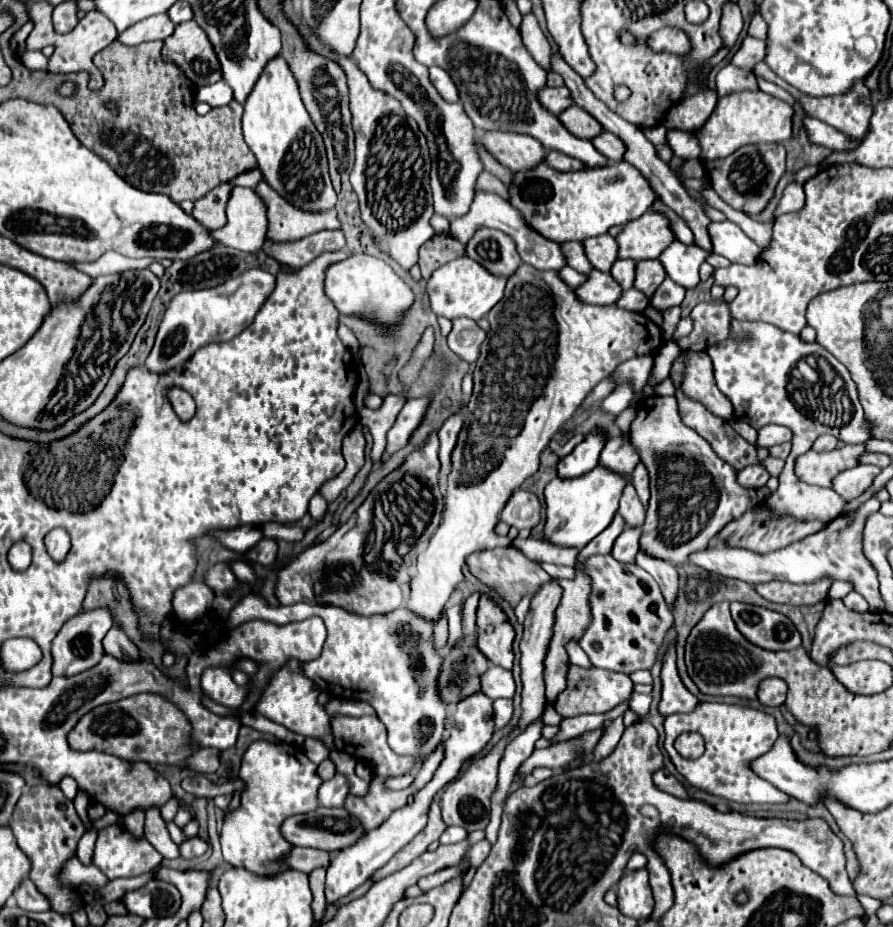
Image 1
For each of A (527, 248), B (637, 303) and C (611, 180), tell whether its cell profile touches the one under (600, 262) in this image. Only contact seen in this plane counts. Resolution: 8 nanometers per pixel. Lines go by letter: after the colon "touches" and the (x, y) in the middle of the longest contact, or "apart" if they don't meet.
A: apart
B: apart
C: touches (596, 236)

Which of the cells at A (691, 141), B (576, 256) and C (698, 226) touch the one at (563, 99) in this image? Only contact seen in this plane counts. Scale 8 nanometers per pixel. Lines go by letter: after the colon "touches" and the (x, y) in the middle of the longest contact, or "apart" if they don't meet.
A: apart
B: apart
C: touches (570, 93)

